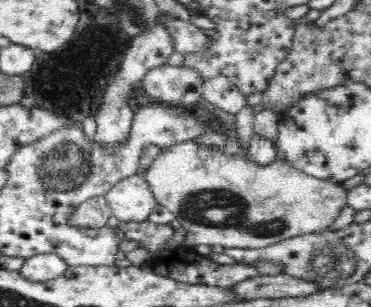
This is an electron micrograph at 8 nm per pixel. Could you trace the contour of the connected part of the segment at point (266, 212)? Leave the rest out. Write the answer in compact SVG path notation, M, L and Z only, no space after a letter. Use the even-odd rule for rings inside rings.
M194 140L160 148L159 155L156 155L156 158L150 163L149 167L141 174L144 177L144 181L148 183L156 202L171 211L174 218L186 230L187 234L184 244L190 247L194 247L195 245L222 245L224 248L260 249L267 247L267 245L270 246L274 243L279 243L290 237L321 232L329 228L334 221L337 221L337 217L343 213L343 209L347 205L347 190L343 188L342 183L304 174L303 171L290 166L284 159L277 157L269 165L255 165L250 161L245 161L245 157L242 154L226 154L224 150L221 151L213 145L198 144Z

